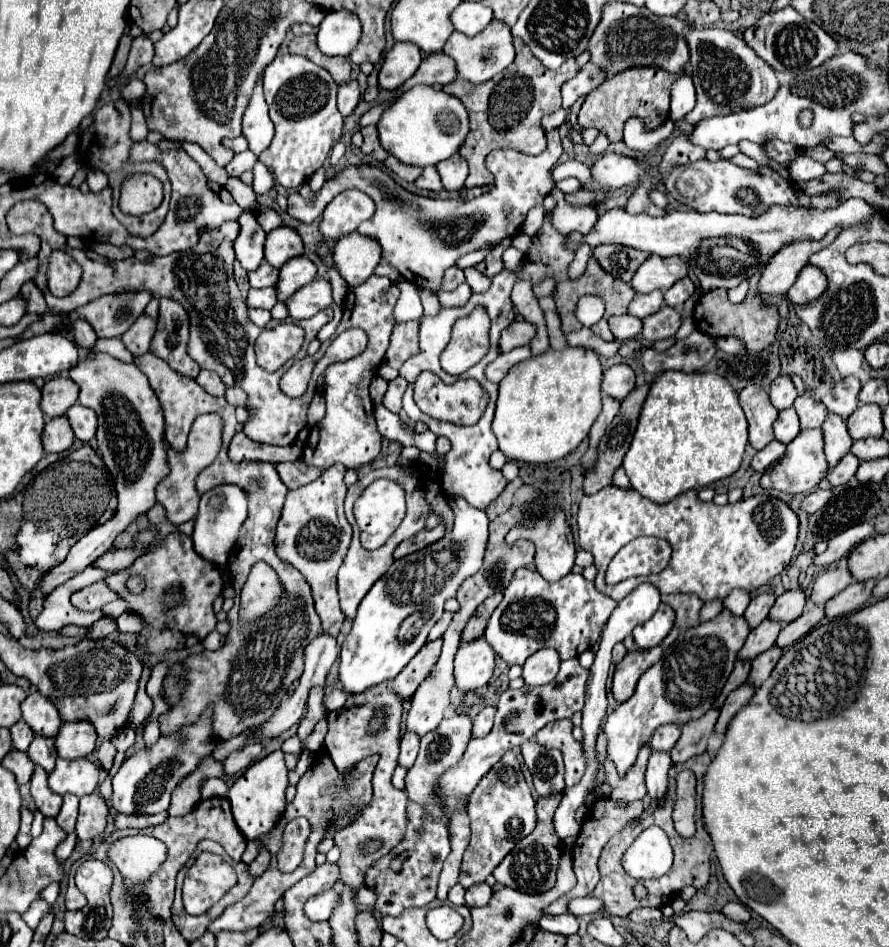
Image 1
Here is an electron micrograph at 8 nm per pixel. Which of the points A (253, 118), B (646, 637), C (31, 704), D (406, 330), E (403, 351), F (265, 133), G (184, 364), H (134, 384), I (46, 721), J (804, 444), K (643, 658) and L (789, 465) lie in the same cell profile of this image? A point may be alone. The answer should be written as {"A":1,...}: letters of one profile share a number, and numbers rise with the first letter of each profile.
{"A":1,"B":2,"C":3,"D":4,"E":4,"F":1,"G":5,"H":6,"I":3,"J":7,"K":8,"L":7}

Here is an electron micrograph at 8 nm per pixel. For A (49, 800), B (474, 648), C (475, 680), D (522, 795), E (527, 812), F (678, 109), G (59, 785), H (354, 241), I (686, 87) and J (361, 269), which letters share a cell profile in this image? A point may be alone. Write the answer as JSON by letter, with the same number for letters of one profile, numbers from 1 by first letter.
{"A":1,"B":2,"C":2,"D":3,"E":3,"F":4,"G":5,"H":6,"I":4,"J":6}

